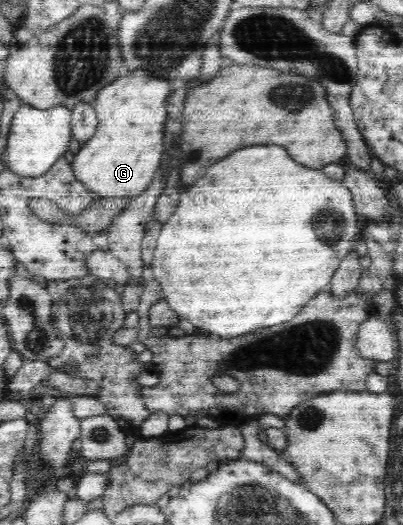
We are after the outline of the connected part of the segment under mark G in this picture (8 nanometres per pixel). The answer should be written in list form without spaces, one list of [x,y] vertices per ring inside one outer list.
[[[140,69],[127,71],[126,77],[116,79],[98,92],[92,101],[98,126],[71,162],[72,173],[88,191],[99,198],[133,198],[147,190],[161,166],[163,128],[168,118],[166,98],[171,90],[167,79],[147,75],[147,71]]]

